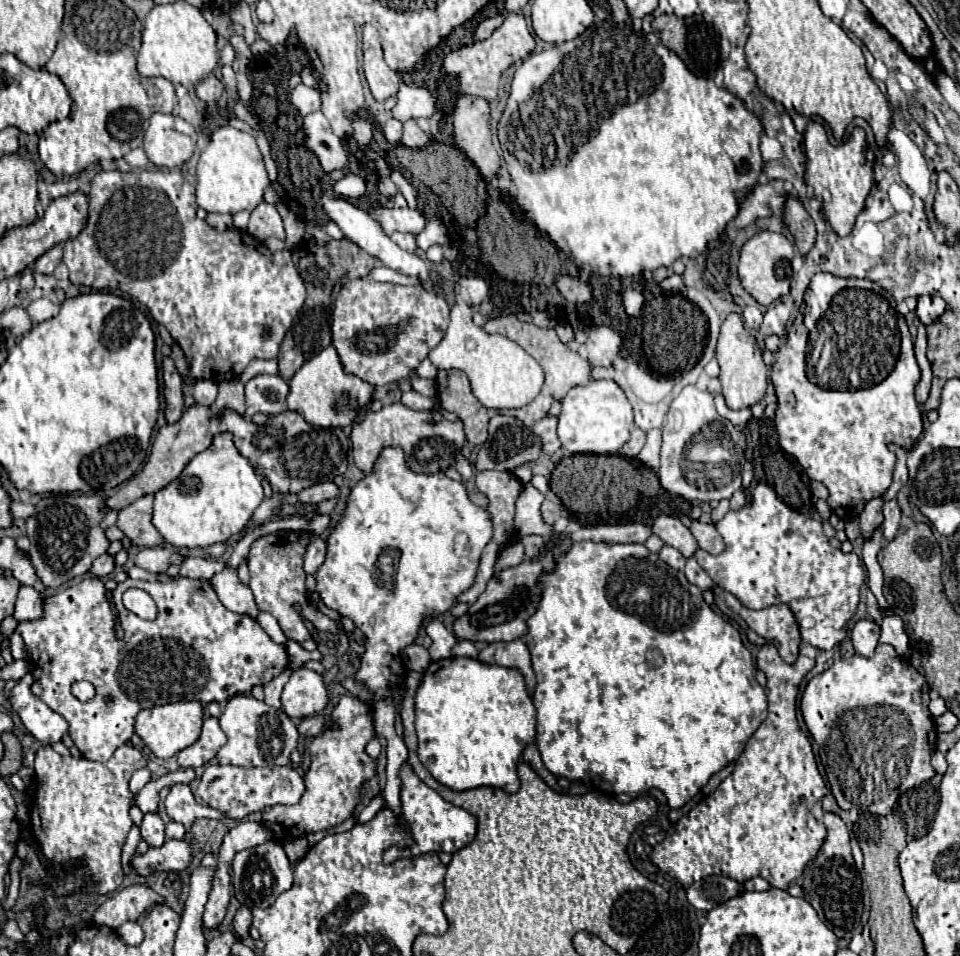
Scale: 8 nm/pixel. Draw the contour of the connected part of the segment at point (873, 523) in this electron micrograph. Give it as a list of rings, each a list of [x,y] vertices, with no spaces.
[[[878,497],[878,499],[868,501],[860,513],[860,531],[862,531],[864,541],[868,541],[874,535],[874,531],[882,525],[882,521],[884,521],[882,507],[884,507],[884,499]]]

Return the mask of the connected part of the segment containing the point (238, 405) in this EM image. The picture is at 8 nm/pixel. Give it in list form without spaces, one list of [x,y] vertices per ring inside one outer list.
[[[234,379],[234,381],[224,381],[218,383],[218,397],[212,405],[214,411],[236,411],[236,413],[244,413],[244,383]]]

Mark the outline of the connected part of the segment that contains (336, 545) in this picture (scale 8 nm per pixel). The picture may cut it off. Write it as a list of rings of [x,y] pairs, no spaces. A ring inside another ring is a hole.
[[[384,449],[374,465],[374,471],[352,489],[346,513],[328,537],[326,561],[314,577],[318,581],[318,595],[322,601],[340,615],[350,617],[366,637],[364,659],[354,679],[370,691],[374,703],[386,697],[402,703],[406,693],[406,667],[400,657],[404,649],[416,641],[424,621],[446,613],[456,603],[456,597],[474,583],[480,553],[490,537],[490,517],[482,507],[468,499],[466,487],[448,479],[444,473],[424,475],[406,469],[402,449]],[[388,549],[398,553],[396,575],[392,577],[384,577],[378,569],[378,557]]]

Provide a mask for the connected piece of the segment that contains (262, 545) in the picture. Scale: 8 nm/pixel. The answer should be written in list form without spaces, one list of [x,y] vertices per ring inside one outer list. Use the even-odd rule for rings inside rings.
[[[276,531],[276,533],[258,537],[252,543],[250,555],[248,555],[250,589],[254,593],[258,609],[274,615],[278,619],[282,631],[290,631],[290,633],[286,633],[286,637],[290,637],[296,643],[304,643],[306,639],[312,637],[304,625],[304,619],[308,619],[316,631],[324,631],[324,633],[332,633],[332,635],[342,633],[342,627],[334,619],[330,619],[328,615],[318,611],[314,605],[310,605],[310,599],[308,599],[308,589],[304,585],[306,573],[304,573],[302,565],[304,565],[306,547],[312,539],[316,539],[316,533],[312,533],[312,531]],[[296,603],[302,607],[302,611],[294,609]]]

